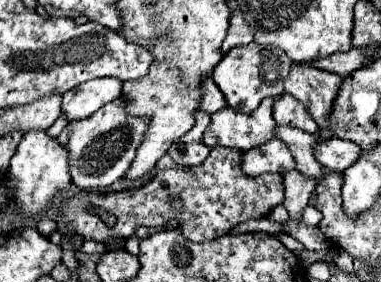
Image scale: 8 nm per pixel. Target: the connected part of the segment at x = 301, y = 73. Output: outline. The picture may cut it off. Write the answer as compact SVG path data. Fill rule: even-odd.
M293 64L289 76L285 78L285 92L295 96L309 110L311 118L321 128L321 138L331 138L327 120L339 86L339 74L319 70L313 64Z

